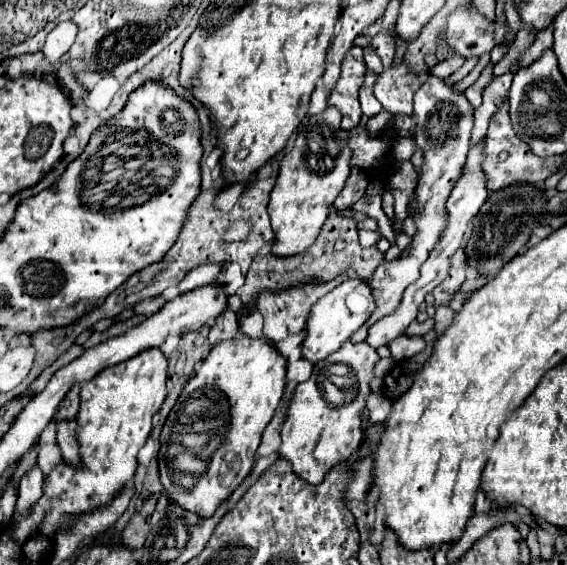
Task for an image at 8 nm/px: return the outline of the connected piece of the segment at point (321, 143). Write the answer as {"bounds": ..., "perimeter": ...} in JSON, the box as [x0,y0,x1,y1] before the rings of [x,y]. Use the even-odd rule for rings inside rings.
{"bounds":[268,107,350,255],"perimeter":[[[328,107],[310,117],[304,131],[298,133],[294,149],[280,161],[280,173],[270,193],[268,215],[274,229],[272,255],[298,255],[306,251],[320,233],[328,211],[350,175],[348,131],[340,129],[340,111]]]}

